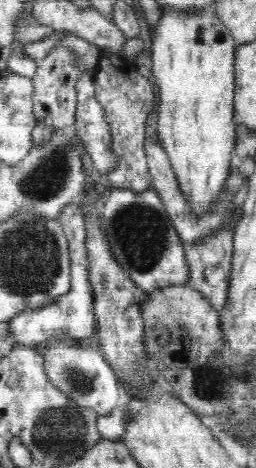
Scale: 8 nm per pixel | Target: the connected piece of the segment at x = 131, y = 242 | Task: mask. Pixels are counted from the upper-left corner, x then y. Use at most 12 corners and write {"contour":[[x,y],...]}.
{"contour":[[107,187],[112,256],[138,288],[188,286],[184,243],[154,189]]}

